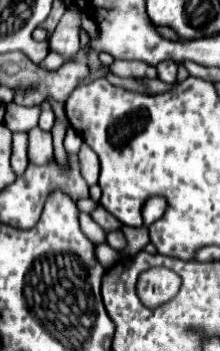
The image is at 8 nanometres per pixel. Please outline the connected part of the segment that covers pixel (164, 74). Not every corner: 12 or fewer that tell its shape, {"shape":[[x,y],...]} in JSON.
{"shape":[[160,62],[158,78],[162,82],[176,84],[178,64]]}

